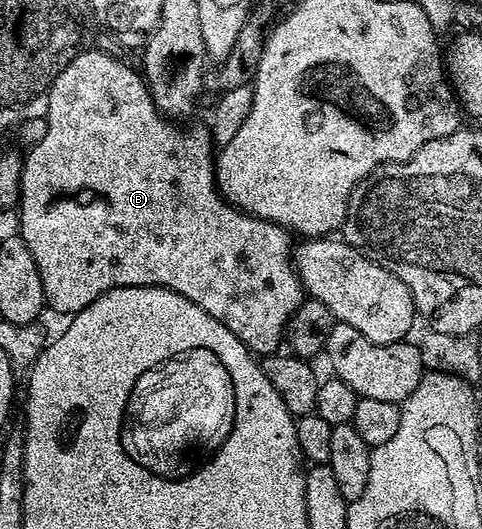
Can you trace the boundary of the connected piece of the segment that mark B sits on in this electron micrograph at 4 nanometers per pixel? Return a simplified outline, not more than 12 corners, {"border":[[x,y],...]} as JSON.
{"border":[[82,51],[23,155],[47,309],[161,286],[253,354],[293,235],[218,189],[211,133]]}

